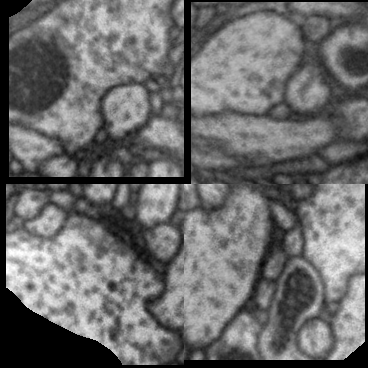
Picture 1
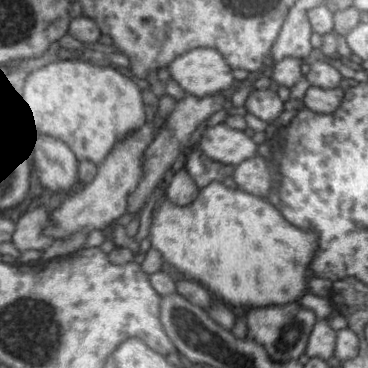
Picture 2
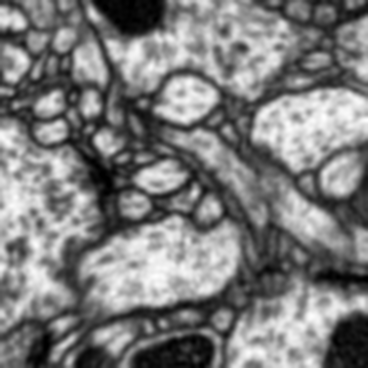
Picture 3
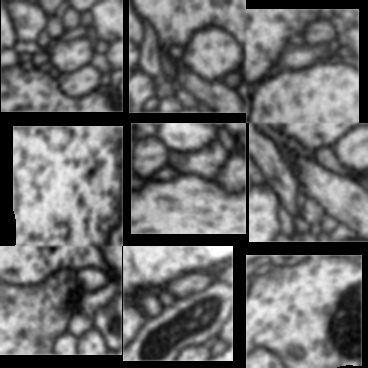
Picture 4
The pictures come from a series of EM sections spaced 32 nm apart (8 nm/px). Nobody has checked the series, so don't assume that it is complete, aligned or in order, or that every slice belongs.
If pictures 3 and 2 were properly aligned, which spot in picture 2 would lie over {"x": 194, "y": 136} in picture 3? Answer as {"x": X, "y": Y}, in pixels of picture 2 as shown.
{"x": 194, "y": 105}

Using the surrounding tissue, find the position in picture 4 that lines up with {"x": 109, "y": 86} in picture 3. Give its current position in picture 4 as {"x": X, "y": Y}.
{"x": 143, "y": 37}

